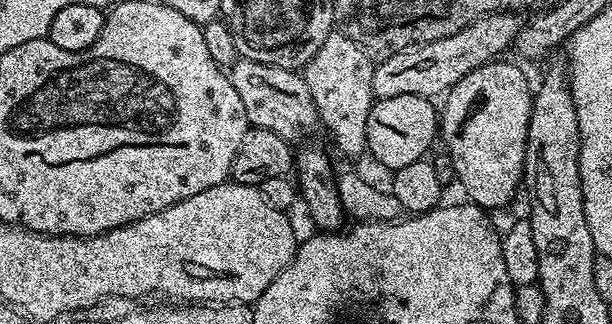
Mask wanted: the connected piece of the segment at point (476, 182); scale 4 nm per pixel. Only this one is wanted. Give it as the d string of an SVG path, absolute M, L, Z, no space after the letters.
M493 61L490 63L484 63L482 66L480 66L478 69L474 69L474 73L466 73L466 77L462 77L462 81L458 81L458 85L454 85L451 89L451 91L447 92L446 98L443 100L444 103L444 111L443 107L442 110L439 112L438 115L438 131L439 134L442 136L442 143L444 139L445 145L443 145L446 148L446 151L450 155L450 157L453 158L454 161L454 169L456 170L456 178L458 180L459 185L461 184L464 186L464 191L469 200L471 202L475 203L476 206L482 207L485 209L493 209L492 207L504 207L507 205L508 202L511 201L512 198L516 195L516 190L521 190L522 187L522 180L524 178L524 158L526 157L526 141L528 140L528 126L530 125L530 113L532 112L532 97L534 94L533 88L530 86L528 88L528 79L526 76L524 76L524 71L520 67L515 67L512 63L504 63L505 61Z

